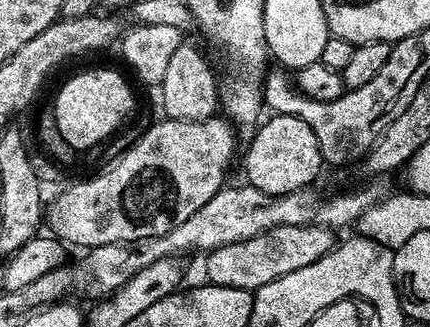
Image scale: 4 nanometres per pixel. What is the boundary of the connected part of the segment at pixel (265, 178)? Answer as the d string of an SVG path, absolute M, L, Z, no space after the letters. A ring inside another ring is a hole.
M272 115L269 118L247 142L248 154L244 157L247 184L270 197L281 197L284 193L309 188L313 184L311 181L320 173L320 165L322 166L318 139L314 139L314 131L310 131L310 127L306 127L300 117Z

